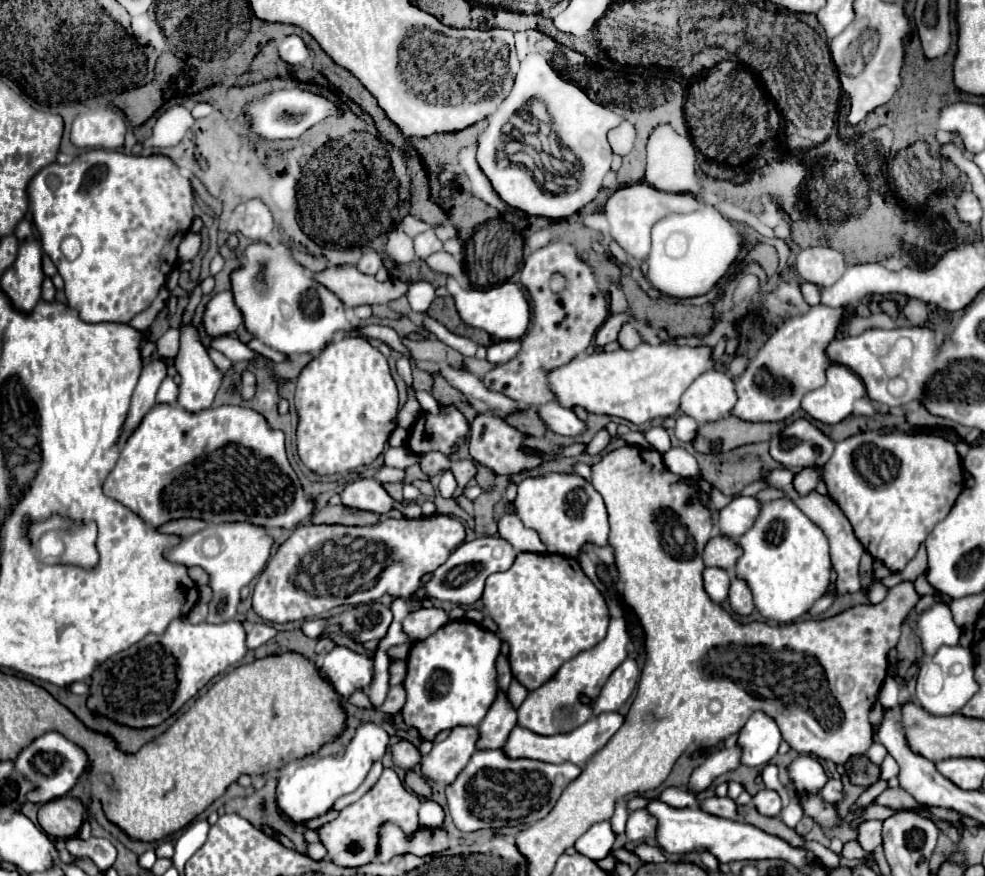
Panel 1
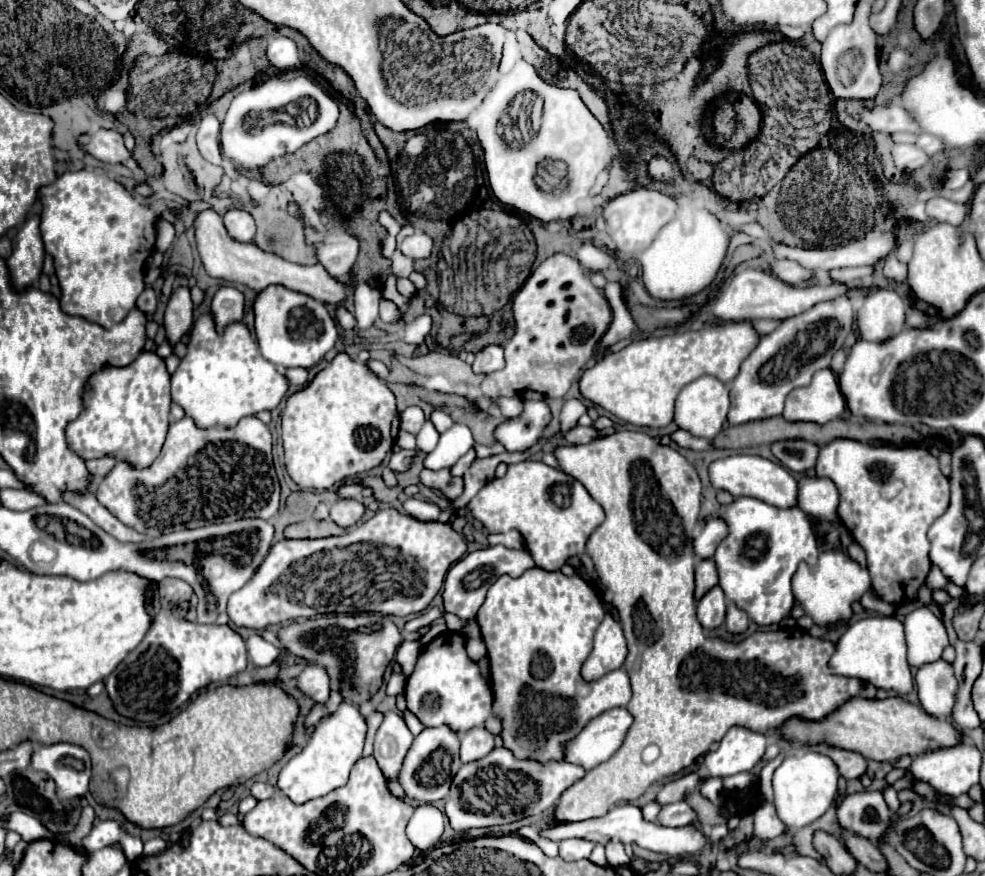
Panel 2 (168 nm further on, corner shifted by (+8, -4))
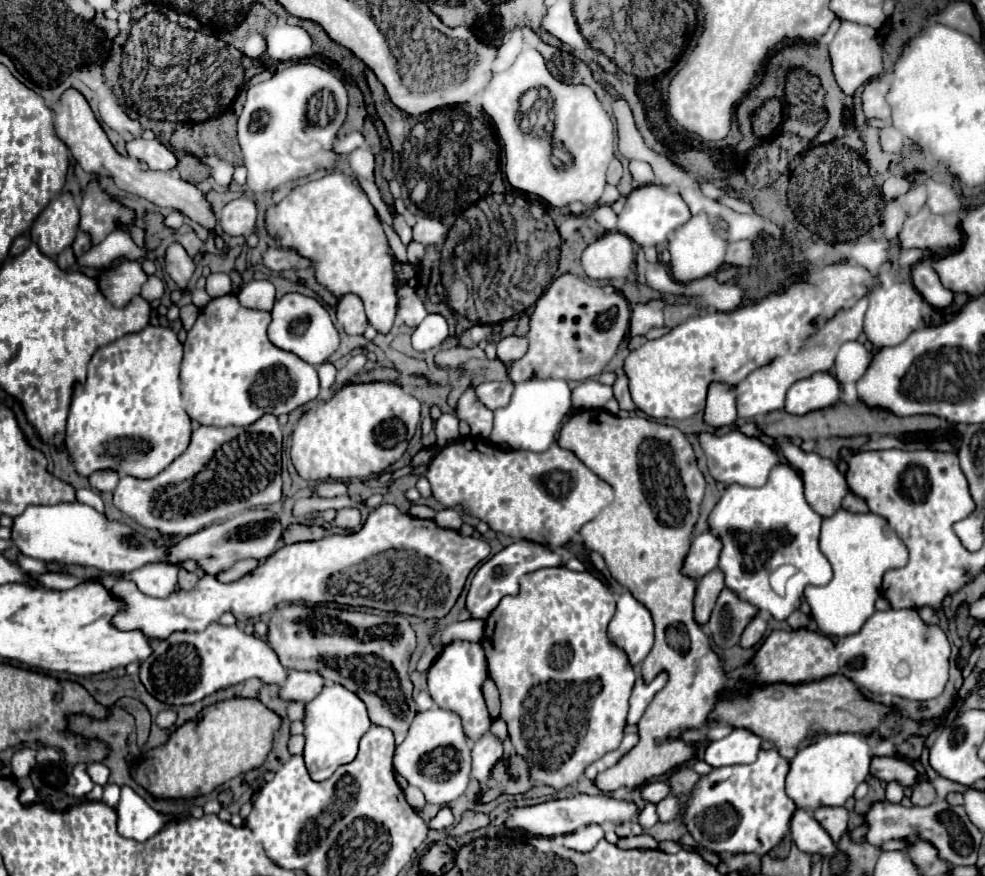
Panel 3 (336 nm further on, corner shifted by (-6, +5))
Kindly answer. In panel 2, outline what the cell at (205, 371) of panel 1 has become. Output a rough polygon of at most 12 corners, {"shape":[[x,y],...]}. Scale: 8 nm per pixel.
{"shape":[[179,287],[165,309],[167,341],[175,347],[193,327],[193,301]]}

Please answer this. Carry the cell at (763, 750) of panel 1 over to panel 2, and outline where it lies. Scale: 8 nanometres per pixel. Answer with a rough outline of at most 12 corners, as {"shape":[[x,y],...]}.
{"shape":[[731,727],[703,759],[705,777],[755,769],[767,737]]}

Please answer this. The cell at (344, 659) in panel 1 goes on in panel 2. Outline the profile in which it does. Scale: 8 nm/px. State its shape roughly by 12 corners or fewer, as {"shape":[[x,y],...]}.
{"shape":[[309,663],[297,687],[319,703],[331,693],[325,667]]}

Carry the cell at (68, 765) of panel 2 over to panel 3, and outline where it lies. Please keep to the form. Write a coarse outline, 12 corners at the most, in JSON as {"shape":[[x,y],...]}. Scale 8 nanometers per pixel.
{"shape":[[101,762],[87,766],[95,784],[107,784],[109,768]]}

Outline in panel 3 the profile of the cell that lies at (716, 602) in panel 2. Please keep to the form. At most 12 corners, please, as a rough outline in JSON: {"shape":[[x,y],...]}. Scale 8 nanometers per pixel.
{"shape":[[723,588],[707,624],[715,646],[739,644],[759,608]]}

